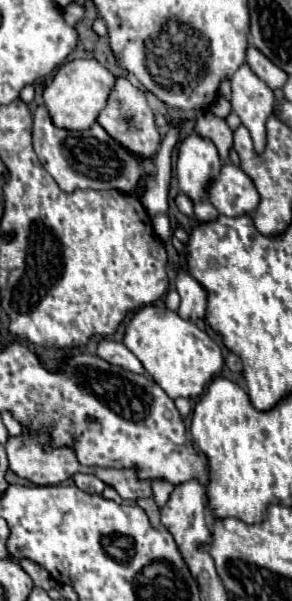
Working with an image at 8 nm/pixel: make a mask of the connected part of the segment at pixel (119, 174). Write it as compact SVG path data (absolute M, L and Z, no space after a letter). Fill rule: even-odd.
M39 105L33 113L33 147L41 165L65 193L73 193L75 189L117 189L131 195L133 187L137 187L137 179L141 179L145 171L155 175L155 161L137 163L125 147L121 147L115 139L109 139L107 131L99 123L93 123L87 131L59 129L51 123L51 117L43 105Z

